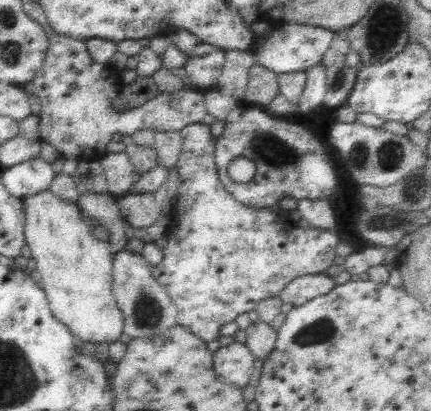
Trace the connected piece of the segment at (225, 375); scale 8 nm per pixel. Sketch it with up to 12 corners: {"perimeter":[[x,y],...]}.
{"perimeter":[[244,343],[213,353],[224,384],[249,386],[255,358]]}

